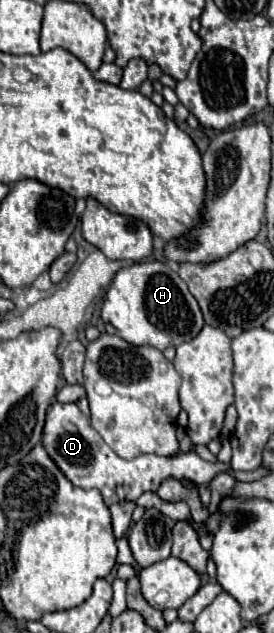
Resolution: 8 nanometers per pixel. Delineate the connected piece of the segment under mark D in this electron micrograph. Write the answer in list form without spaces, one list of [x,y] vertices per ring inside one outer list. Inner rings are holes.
[[[52,403],[46,415],[42,445],[48,451],[50,459],[60,467],[64,477],[82,489],[98,489],[104,497],[106,505],[112,503],[131,501],[146,493],[146,491],[158,491],[160,483],[166,479],[176,481],[192,481],[194,485],[210,483],[218,473],[224,473],[230,469],[230,463],[208,463],[200,459],[194,451],[178,455],[178,457],[160,457],[160,455],[138,455],[136,459],[120,459],[98,435],[98,431],[92,427],[90,419],[82,415],[76,403]]]

